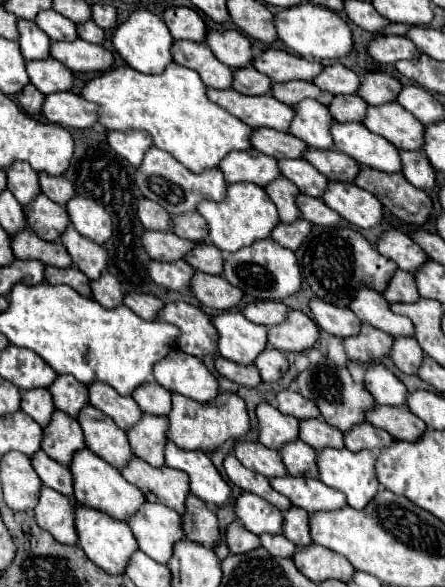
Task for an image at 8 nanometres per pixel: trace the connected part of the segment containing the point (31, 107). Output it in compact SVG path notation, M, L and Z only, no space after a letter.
M27 85L25 91L17 97L17 101L19 101L19 105L21 105L29 115L41 115L45 95L43 95L41 91L37 91L37 87Z

